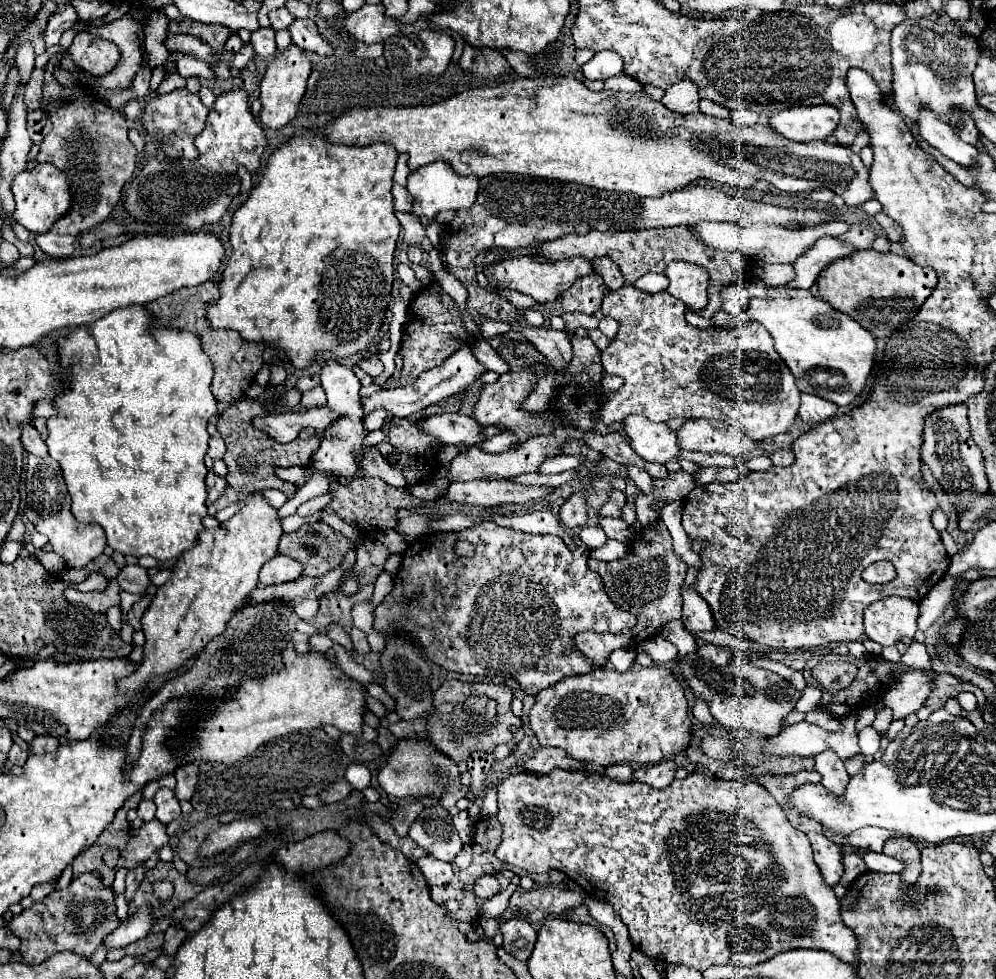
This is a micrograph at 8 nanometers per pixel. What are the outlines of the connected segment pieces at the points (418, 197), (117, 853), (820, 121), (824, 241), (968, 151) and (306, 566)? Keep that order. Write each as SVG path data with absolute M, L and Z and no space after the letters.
M431 162L423 168L417 168L415 172L409 174L407 178L407 190L411 192L411 196L415 198L413 202L413 214L417 216L427 216L433 222L427 228L427 236L431 240L431 244L435 248L439 248L439 240L441 240L441 224L435 222L435 216L443 210L459 210L459 208L471 208L475 202L475 194L477 194L477 186L479 186L479 178L477 176L463 176L453 172L453 168L447 162Z
M153 818L151 822L143 824L131 834L131 840L127 842L127 848L121 850L107 850L103 854L103 860L109 868L127 868L133 870L141 866L157 848L165 846L169 842L169 836L165 832L165 826Z
M795 106L775 112L769 124L785 138L795 142L811 142L829 138L837 124L839 112L835 106Z
M823 236L815 242L815 246L811 250L807 250L793 266L795 266L795 274L797 278L791 284L791 288L811 288L815 284L815 280L819 278L819 274L833 262L839 258L845 258L849 254L853 254L855 248L843 240L837 240L833 236Z
M923 108L917 126L919 126L921 138L927 140L933 148L937 148L949 160L953 160L965 168L977 164L979 148L959 140L957 134L953 132L953 128L947 122L941 122L939 118L935 118L935 114L931 110Z
M313 522L313 524L303 524L297 532L291 534L283 534L281 542L279 542L279 554L291 556L293 560L301 562L303 566L303 574L319 578L325 576L327 572L339 568L339 564L343 562L343 556L347 550L355 548L355 542L345 538L341 532L335 532L333 528L329 528L323 522Z

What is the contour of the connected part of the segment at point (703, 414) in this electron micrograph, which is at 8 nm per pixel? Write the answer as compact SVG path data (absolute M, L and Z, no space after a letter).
M627 284L615 292L609 292L603 298L599 310L603 312L603 316L611 316L619 322L617 336L603 352L601 364L609 374L625 378L625 384L613 394L607 404L603 404L599 412L601 420L607 426L625 420L631 414L645 416L653 422L667 422L675 416L685 420L715 418L747 432L747 436L751 436L751 440L755 442L773 438L791 428L799 410L801 392L795 386L791 370L775 352L773 338L759 322L747 322L733 328L711 326L707 330L699 330L687 324L687 308L681 300L673 298L667 292L649 296Z

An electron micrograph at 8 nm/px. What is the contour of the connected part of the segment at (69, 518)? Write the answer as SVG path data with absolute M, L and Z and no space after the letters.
M27 454L25 488L27 488L27 508L25 508L27 520L35 526L37 532L49 538L55 554L63 556L71 568L81 568L99 554L103 554L103 548L107 544L103 528L99 528L99 524L83 524L75 520L69 508L71 498L61 474L61 466L49 454L47 456Z

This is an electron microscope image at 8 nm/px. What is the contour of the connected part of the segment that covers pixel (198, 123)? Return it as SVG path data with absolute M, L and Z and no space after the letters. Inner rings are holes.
M179 88L163 96L153 96L147 102L145 112L139 116L139 124L151 138L155 138L155 142L161 142L163 160L195 160L199 152L193 144L193 138L203 130L207 114L209 110L203 106L197 94L191 94L187 88Z

